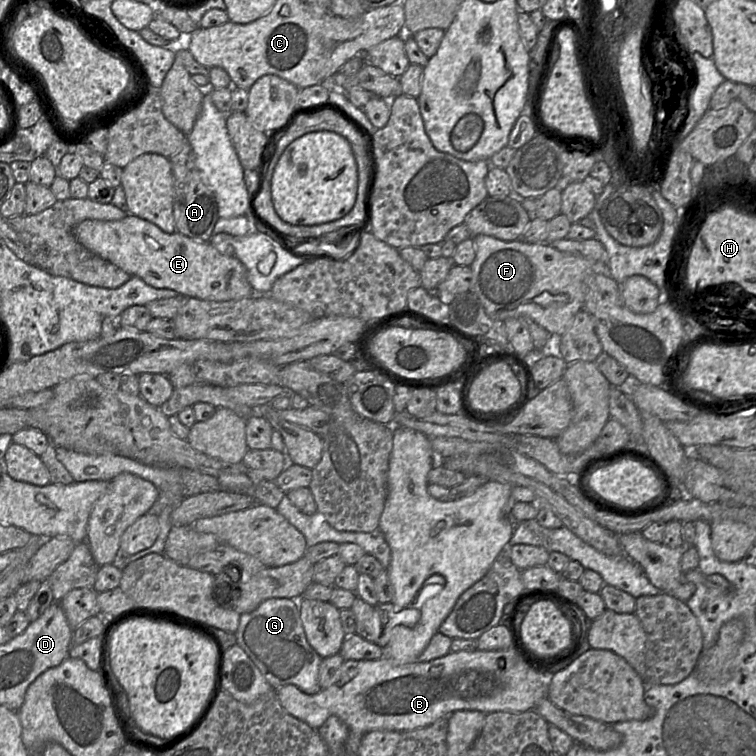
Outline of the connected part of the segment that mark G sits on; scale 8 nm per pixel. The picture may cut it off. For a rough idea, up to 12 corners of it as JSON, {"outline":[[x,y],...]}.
{"outline":[[298,599],[264,600],[234,634],[274,689],[322,689]]}

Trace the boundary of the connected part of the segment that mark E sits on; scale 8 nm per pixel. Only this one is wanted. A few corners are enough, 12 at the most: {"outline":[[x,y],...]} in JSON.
{"outline":[[131,214],[83,220],[92,253],[157,289],[251,297],[247,270],[210,242]]}

